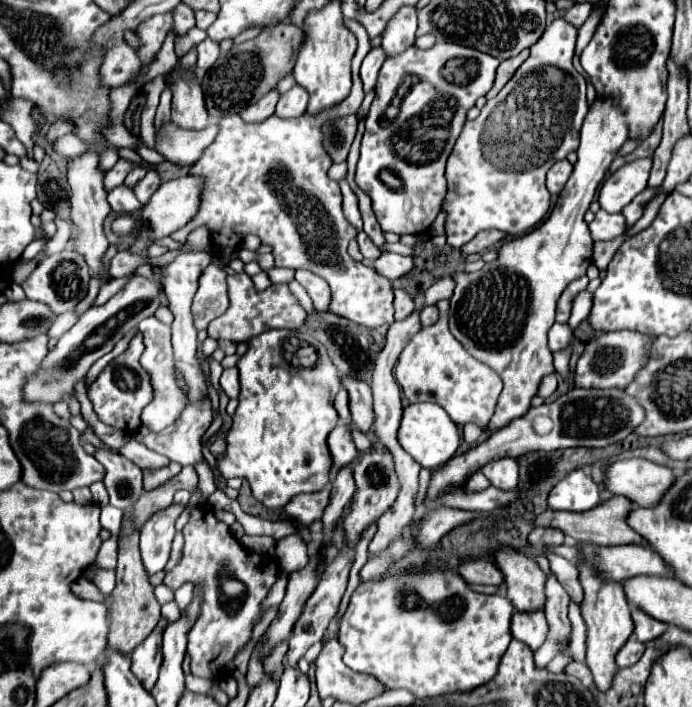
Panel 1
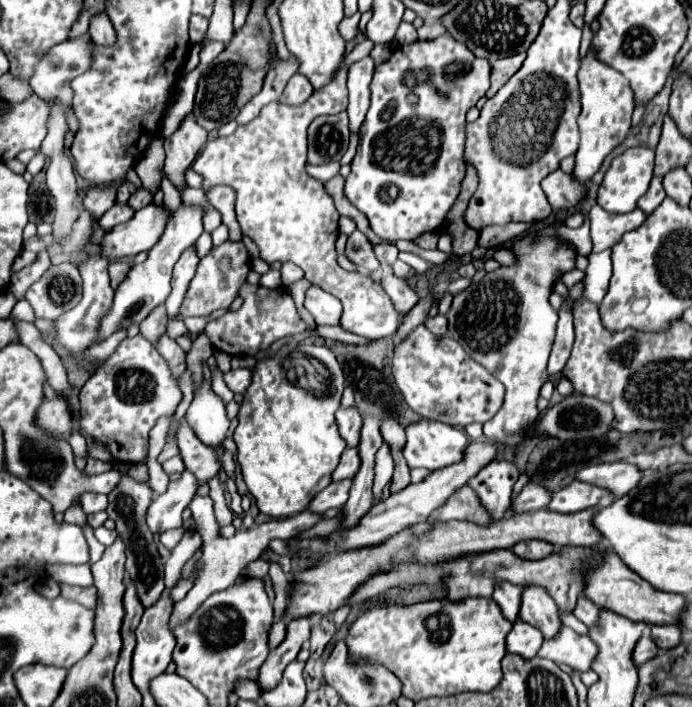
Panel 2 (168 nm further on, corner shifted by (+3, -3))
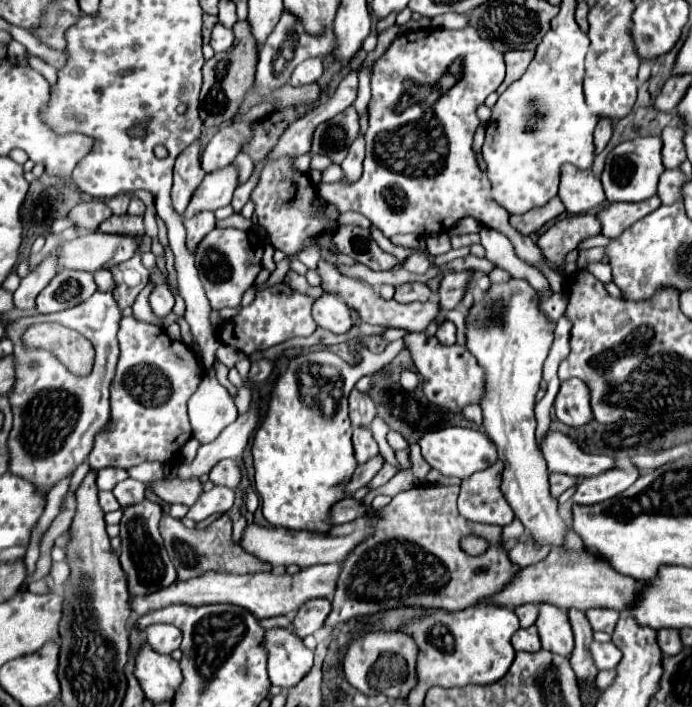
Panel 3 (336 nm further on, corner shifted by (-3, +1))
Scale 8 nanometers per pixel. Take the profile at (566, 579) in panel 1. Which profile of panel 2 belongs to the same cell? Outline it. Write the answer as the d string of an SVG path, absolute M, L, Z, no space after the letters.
M581 596L577 600L577 608L575 608L573 614L589 628L595 626L597 620L599 620L599 608L595 604L589 604L589 600L581 600Z

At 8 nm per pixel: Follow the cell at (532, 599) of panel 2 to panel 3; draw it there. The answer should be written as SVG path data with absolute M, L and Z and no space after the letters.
M551 604L539 606L539 616L535 622L543 650L549 650L559 656L571 656L573 652L573 632L567 618L567 612L561 608L551 608Z

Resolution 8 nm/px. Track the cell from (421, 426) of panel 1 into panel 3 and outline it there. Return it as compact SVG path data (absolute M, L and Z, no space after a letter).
M449 426L437 432L427 432L419 438L417 442L421 446L421 454L425 462L439 470L443 476L457 476L457 478L467 478L477 470L489 468L497 460L497 450L491 438L481 432L481 430L471 430L471 428L459 428L459 426Z

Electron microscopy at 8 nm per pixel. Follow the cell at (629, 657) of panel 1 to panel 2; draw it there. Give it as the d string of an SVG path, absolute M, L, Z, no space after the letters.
M647 626L647 630L645 630L643 636L641 636L641 640L637 642L637 648L635 648L635 652L633 652L633 660L637 660L637 666L639 666L639 664L655 658L657 652L659 652L659 648L657 648L657 644L651 640L651 636L649 636L649 626Z

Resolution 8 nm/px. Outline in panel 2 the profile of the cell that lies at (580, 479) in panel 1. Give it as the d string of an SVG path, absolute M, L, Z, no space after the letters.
M573 480L567 488L553 494L549 510L561 512L561 514L573 514L573 512L597 506L607 496L611 496L611 492L605 488Z

